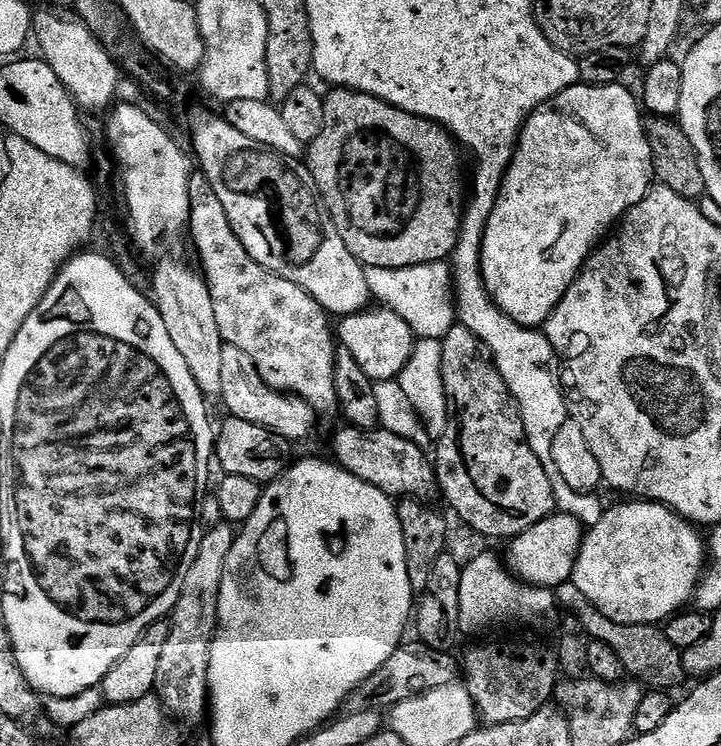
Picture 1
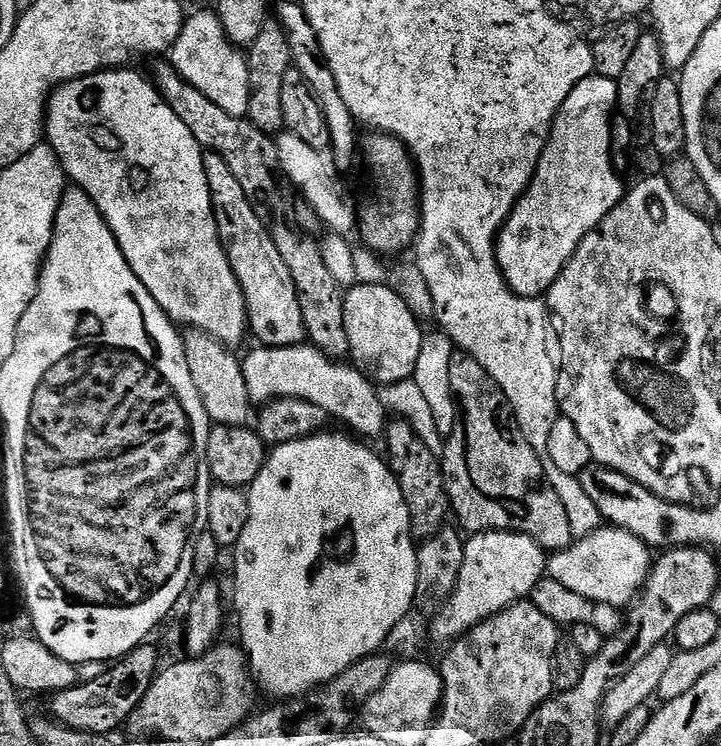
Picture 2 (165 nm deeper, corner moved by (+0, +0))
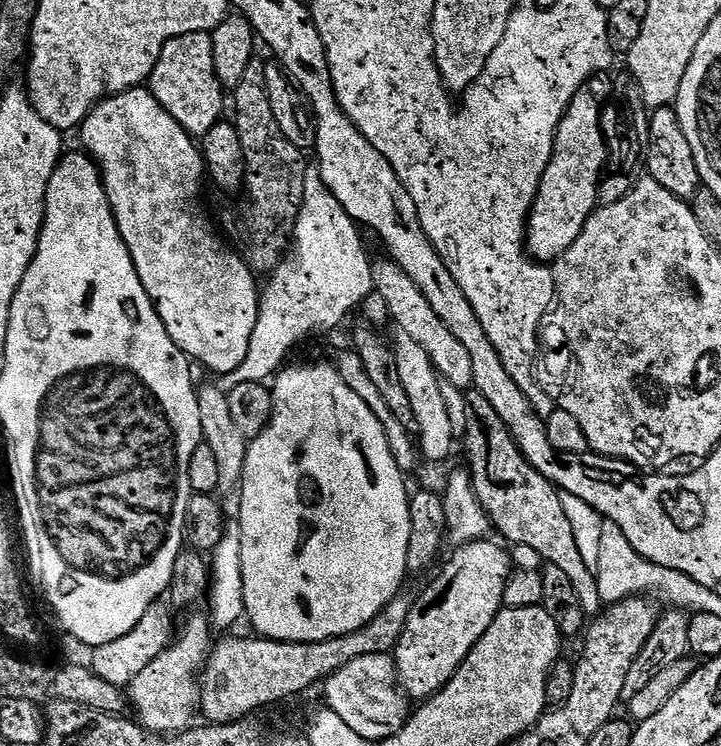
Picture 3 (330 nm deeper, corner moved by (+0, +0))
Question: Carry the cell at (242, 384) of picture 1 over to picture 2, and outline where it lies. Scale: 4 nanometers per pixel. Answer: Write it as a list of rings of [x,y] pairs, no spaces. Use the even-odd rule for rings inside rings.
[[[307,342],[289,348],[256,346],[248,357],[243,357],[242,367],[248,399],[253,405],[263,406],[278,398],[302,398],[322,406],[322,410],[326,410],[333,421],[341,420],[349,424],[357,437],[380,438],[386,431],[386,409],[380,401],[377,385],[351,363],[337,362],[323,356]]]

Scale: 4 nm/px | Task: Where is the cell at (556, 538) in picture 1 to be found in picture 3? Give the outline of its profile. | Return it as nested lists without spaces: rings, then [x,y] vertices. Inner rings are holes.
[[[491,539],[476,540],[472,544],[461,544],[455,549],[456,553],[448,560],[444,569],[439,569],[440,577],[419,597],[415,597],[410,618],[406,618],[406,630],[402,638],[396,643],[394,659],[396,661],[396,675],[400,681],[404,695],[416,702],[423,702],[436,692],[441,692],[454,678],[454,674],[462,666],[462,662],[474,650],[474,646],[486,634],[488,627],[500,609],[504,607],[504,595],[508,580],[513,574],[514,565],[509,549],[499,548],[491,544]]]

